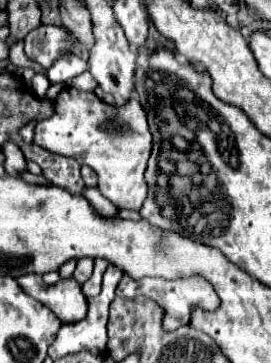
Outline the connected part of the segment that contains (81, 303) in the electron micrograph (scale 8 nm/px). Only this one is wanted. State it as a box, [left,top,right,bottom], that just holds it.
[17,274,87,322]

